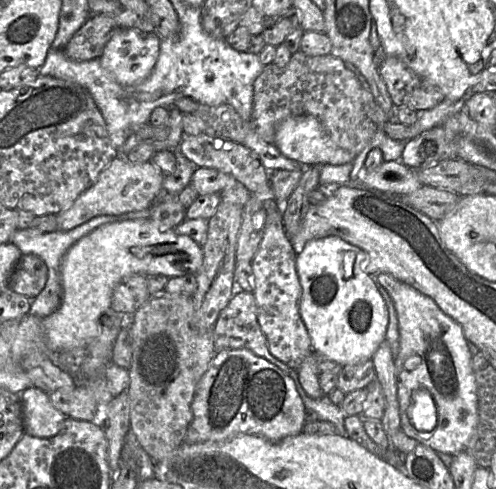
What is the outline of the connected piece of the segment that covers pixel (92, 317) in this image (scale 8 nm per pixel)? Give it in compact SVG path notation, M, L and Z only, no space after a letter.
M150 218L115 221L100 225L74 243L63 256L60 278L63 299L60 306L49 316L42 318L43 334L48 348L54 352L72 351L87 347L101 330L101 318L110 310L115 286L131 274L165 275L168 278L197 274L203 264L202 246L174 229L162 231Z

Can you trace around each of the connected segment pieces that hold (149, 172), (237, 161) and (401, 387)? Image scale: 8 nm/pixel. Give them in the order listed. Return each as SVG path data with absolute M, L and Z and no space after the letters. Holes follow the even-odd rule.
M115 157L100 173L96 182L84 191L66 210L57 214L57 230L71 230L100 215L121 215L150 209L161 197L164 174L152 163L132 163Z
M202 133L199 135L184 136L179 145L179 152L191 160L197 167L218 169L231 175L241 182L251 193L261 193L263 197L275 198L269 182L269 173L260 161L259 156L242 143L226 137Z
M381 272L376 274L375 278L390 294L398 318L400 345L395 359L395 374L401 430L407 436L432 448L436 452L455 455L467 448L478 424L478 397L475 372L472 368L472 356L469 352L467 339L463 334L462 327L443 313L430 297L400 281L393 275ZM419 391L428 391L436 407L437 425L431 432L417 429L417 425L422 426L422 418L419 417L419 412L414 412L414 397Z

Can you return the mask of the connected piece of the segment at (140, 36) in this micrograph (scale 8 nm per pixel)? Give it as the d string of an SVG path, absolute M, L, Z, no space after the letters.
M116 27L99 56L103 68L123 85L145 79L152 71L161 39L153 32Z

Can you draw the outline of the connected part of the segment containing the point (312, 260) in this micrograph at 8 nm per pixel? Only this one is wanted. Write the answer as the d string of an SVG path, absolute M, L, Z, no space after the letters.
M337 236L312 239L296 256L296 270L302 287L299 311L310 336L313 353L320 353L342 367L372 359L386 337L388 311L373 276L364 270L364 260L361 249Z

